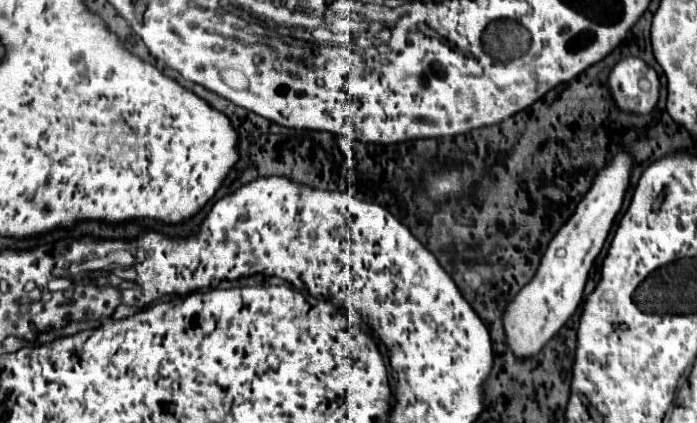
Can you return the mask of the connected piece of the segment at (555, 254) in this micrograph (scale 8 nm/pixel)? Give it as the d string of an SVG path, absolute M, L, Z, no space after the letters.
M623 151L617 153L609 167L605 167L595 177L591 191L577 205L573 217L557 231L549 243L533 281L529 281L505 307L503 329L511 353L519 353L519 357L531 357L531 353L539 353L539 349L543 349L543 345L547 345L547 341L553 339L557 331L567 323L567 319L577 311L583 299L587 273L609 235L615 215L621 209L623 195L629 185L631 165L631 157Z

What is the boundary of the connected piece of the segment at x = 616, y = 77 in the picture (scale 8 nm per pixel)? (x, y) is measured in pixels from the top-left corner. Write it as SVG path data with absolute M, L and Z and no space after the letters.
M625 57L611 69L609 89L615 105L635 115L649 115L659 101L659 77L639 57Z

